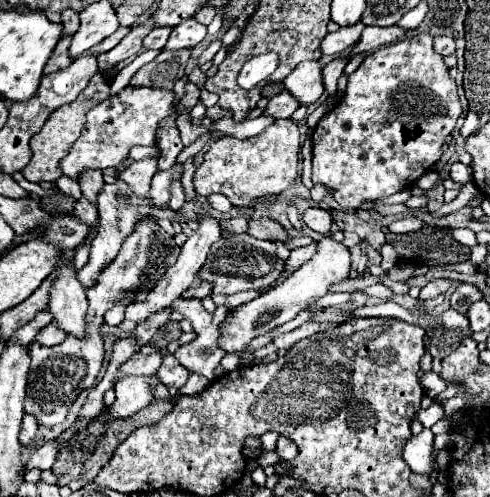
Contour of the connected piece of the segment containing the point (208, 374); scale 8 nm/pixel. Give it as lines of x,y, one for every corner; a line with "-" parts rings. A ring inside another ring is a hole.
176,300
171,310
182,312
194,326
196,338
176,350
176,358
196,374
202,374
210,382
214,380
214,370
220,364
224,352
218,348
220,328
212,324
212,314
204,310
200,300

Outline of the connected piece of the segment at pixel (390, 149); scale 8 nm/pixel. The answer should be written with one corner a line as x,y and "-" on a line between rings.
418,34
368,54
358,70
348,76
346,94
324,114
312,132
312,182
332,190
344,210
358,210
364,202
376,202
410,188
422,174
434,168
442,146
452,134
462,106
456,84
444,66
442,56
432,48
434,38

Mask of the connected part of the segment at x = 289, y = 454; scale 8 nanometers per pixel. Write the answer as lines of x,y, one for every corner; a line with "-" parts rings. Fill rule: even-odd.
280,436
278,438
278,444
276,444
276,454
280,458
284,458
284,460
292,460
292,458
298,456
298,448
296,448
296,444
292,444
290,438

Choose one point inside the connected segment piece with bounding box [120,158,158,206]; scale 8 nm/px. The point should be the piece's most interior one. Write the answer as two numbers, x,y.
139,174

